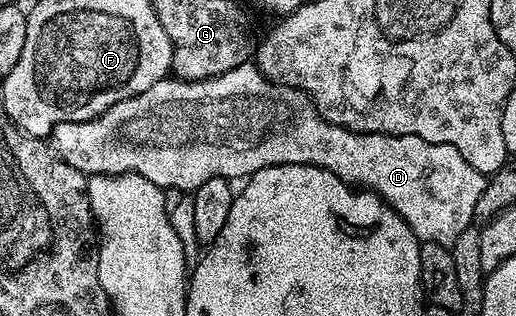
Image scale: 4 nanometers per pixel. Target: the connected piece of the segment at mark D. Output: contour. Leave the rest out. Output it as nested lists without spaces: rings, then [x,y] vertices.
[[[252,63],[239,65],[234,67],[234,71],[226,71],[222,75],[211,77],[205,81],[165,79],[154,83],[154,87],[150,87],[150,91],[142,91],[142,95],[122,99],[122,103],[114,103],[114,107],[110,107],[105,113],[94,119],[55,125],[50,134],[50,148],[61,161],[64,161],[70,167],[74,167],[82,174],[137,173],[142,175],[142,179],[150,179],[150,183],[154,183],[159,189],[165,191],[171,191],[171,189],[193,191],[200,188],[206,180],[215,177],[247,179],[253,173],[262,171],[267,165],[313,165],[314,167],[322,167],[326,171],[338,175],[338,179],[342,179],[347,185],[359,187],[361,190],[371,191],[379,195],[408,224],[410,231],[414,231],[414,235],[420,242],[429,241],[430,243],[438,243],[449,247],[456,242],[458,235],[462,235],[462,231],[466,231],[473,224],[474,207],[478,207],[478,195],[482,195],[486,180],[485,174],[474,171],[474,167],[470,167],[470,163],[466,163],[466,159],[462,159],[462,155],[458,155],[458,151],[449,145],[426,143],[426,139],[418,139],[414,135],[398,135],[395,137],[385,133],[355,133],[341,125],[332,125],[316,110],[316,105],[308,98],[303,89],[295,89],[289,85],[279,85],[277,81],[271,81]]]

